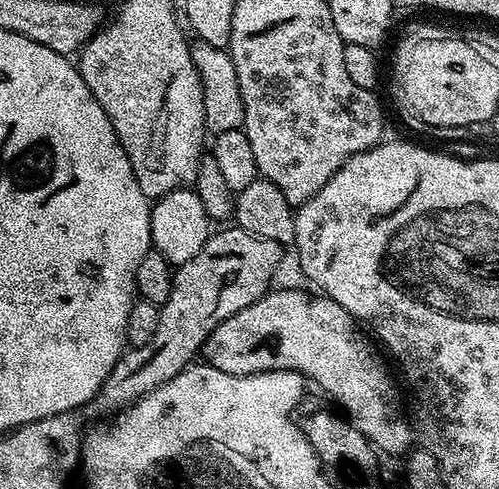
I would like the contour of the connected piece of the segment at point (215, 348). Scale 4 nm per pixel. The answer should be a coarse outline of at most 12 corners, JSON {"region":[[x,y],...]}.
{"region":[[268,290],[203,342],[230,375],[312,379],[376,452],[413,427],[355,318]]}

